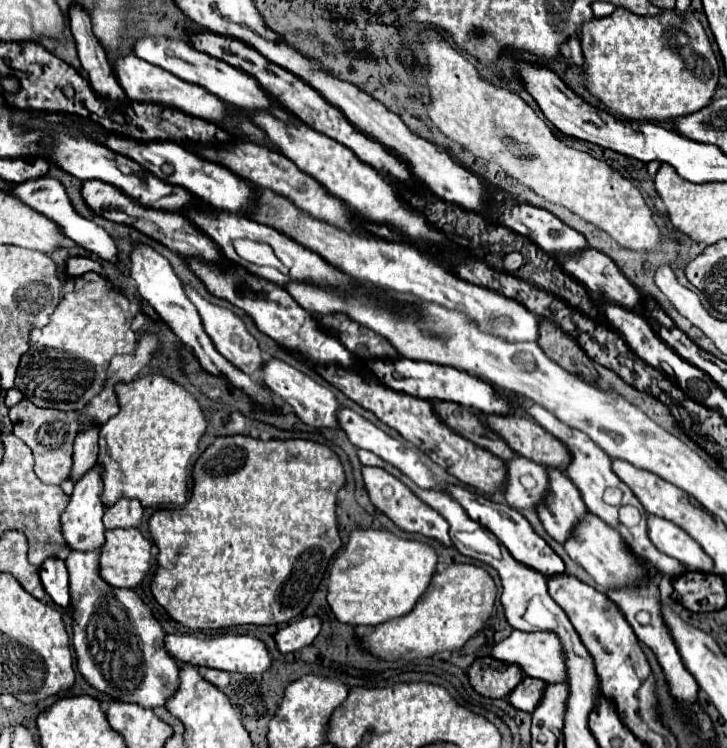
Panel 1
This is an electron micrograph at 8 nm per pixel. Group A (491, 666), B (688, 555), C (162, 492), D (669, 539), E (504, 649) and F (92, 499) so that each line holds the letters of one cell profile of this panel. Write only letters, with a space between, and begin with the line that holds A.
A
B D
C
E
F

